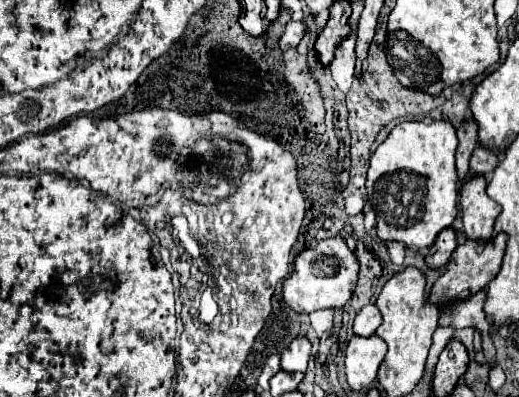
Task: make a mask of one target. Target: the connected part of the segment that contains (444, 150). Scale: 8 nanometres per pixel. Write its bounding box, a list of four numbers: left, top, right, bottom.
[367,121,459,249]

